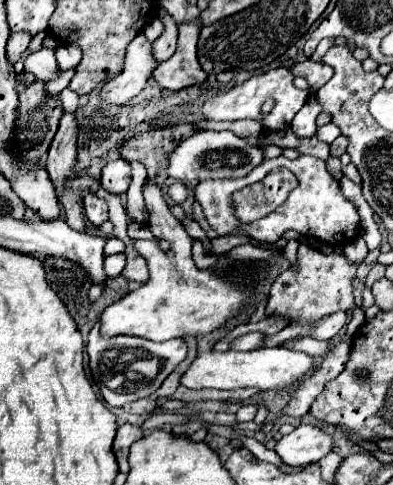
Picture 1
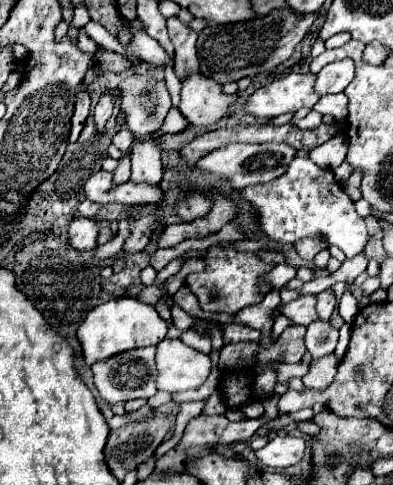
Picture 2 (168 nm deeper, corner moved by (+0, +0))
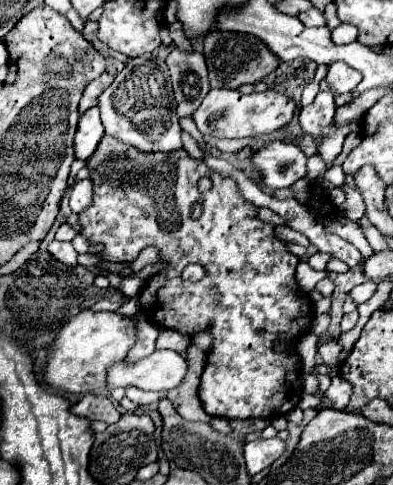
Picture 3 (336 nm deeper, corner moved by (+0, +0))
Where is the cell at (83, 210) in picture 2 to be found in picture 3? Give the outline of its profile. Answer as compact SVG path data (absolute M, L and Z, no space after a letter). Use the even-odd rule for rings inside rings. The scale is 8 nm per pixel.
M62 223L60 229L56 231L56 239L58 241L72 241L76 235L78 235L78 229L72 227L70 223Z

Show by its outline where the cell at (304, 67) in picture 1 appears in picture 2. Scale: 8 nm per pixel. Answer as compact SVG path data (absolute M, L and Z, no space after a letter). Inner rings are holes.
M350 59L328 63L320 73L316 81L316 93L318 95L330 95L340 93L348 87L348 83L354 79L354 63Z

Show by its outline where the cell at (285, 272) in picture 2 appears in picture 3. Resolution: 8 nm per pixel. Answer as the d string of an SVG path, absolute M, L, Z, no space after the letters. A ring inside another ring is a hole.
M317 252L311 256L307 262L313 269L324 271L330 258L331 255L328 255L328 253Z

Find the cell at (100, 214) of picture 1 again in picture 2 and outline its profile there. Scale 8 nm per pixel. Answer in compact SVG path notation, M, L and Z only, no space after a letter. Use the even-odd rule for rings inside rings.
M80 217L68 225L68 245L76 251L90 251L96 247L98 217Z

